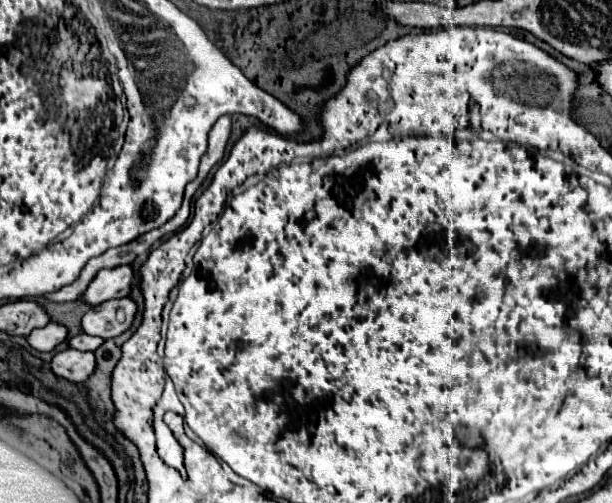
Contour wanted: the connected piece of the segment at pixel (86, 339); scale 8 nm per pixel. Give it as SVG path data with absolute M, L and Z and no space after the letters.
M81 333L77 337L71 337L69 339L69 345L79 349L79 351L95 351L97 347L101 347L105 343L105 339L99 339L99 337L89 337L87 333Z

